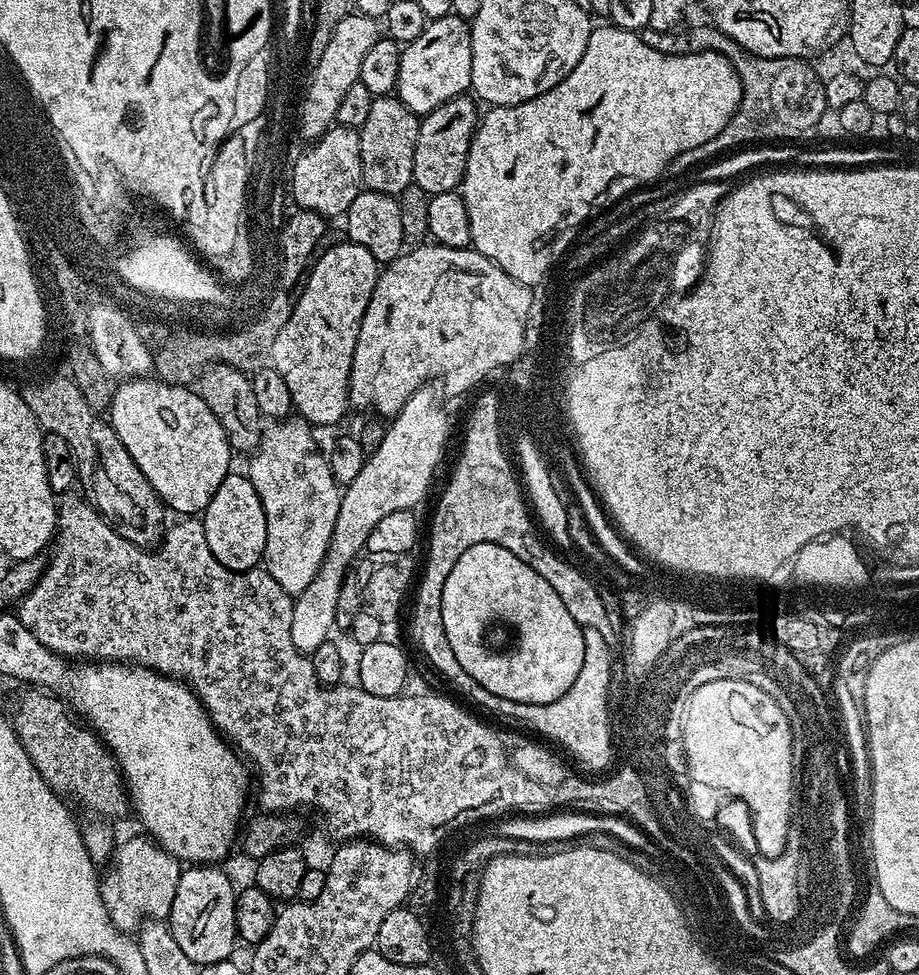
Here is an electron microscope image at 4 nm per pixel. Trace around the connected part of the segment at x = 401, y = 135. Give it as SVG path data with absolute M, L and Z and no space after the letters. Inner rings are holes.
M395 95L375 97L370 106L370 114L360 127L360 149L362 150L363 187L369 192L381 192L387 196L399 197L400 192L413 184L414 150L418 141L421 117L412 112Z

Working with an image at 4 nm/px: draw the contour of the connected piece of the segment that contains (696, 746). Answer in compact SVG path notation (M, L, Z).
M714 678L705 679L703 682L698 683L697 689L694 690L692 694L690 694L689 701L686 702L686 706L683 711L683 740L684 740L684 755L686 756L686 762L688 763L687 775L691 777L692 780L697 780L698 782L704 782L709 786L717 786L720 791L724 794L729 794L729 792L733 792L734 795L737 796L738 799L741 800L742 803L748 807L748 812L752 817L750 817L750 823L752 825L752 839L751 843L753 845L756 844L756 852L762 856L777 856L782 853L781 845L787 845L784 841L784 824L787 824L788 817L788 785L792 783L792 764L791 764L791 746L788 745L788 739L791 738L791 728L790 722L787 721L786 715L782 714L782 710L779 709L778 702L774 702L774 698L770 698L770 694L768 694L763 687L759 683L753 682L747 678L730 678L734 680L710 680Z

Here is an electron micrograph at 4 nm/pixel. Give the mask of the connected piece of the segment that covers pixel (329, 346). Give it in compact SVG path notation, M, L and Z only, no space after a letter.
M343 242L332 249L323 249L311 268L308 281L303 282L295 297L289 320L274 340L270 364L282 374L293 409L309 424L319 426L336 424L350 412L348 383L354 346L358 342L362 314L366 314L370 294L374 294L378 262L366 246Z

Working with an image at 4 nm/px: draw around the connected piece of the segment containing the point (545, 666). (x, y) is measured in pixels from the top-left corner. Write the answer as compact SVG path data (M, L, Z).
M471 546L458 559L442 591L442 626L446 626L446 638L450 638L454 658L458 658L462 670L498 698L523 704L549 704L574 686L574 678L582 670L584 629L574 622L566 602L558 598L558 590L502 546Z

